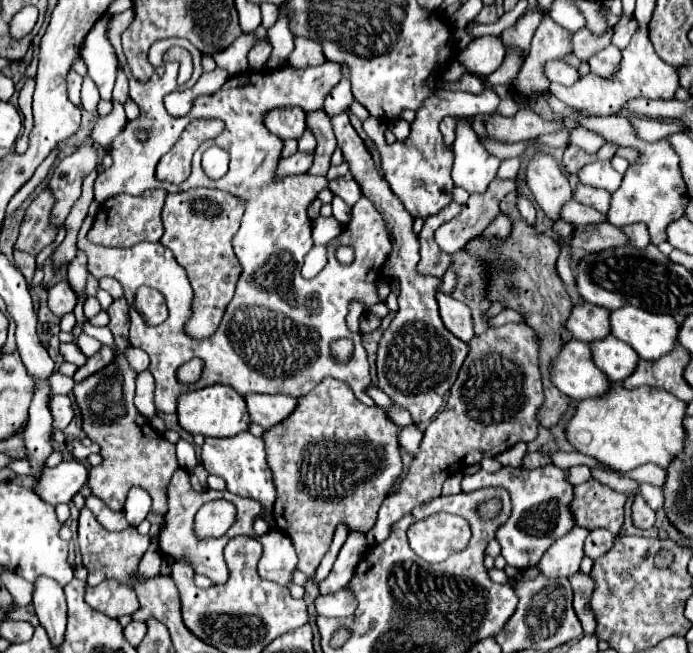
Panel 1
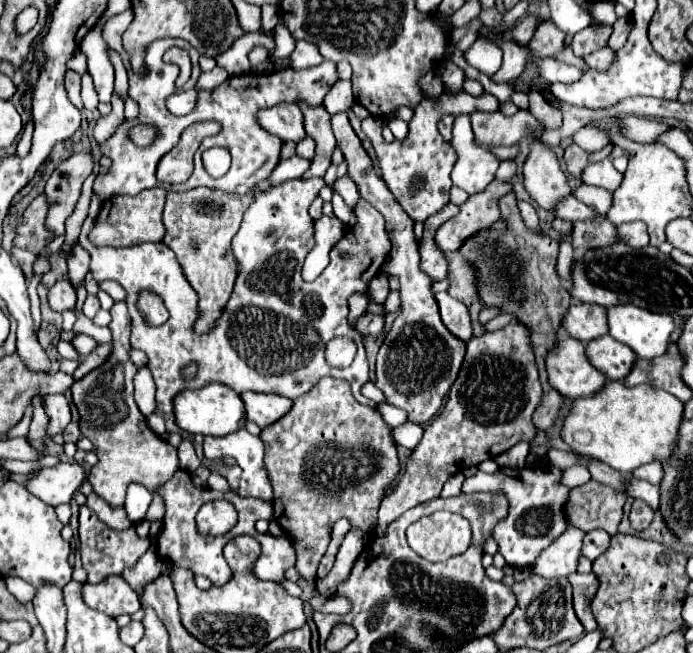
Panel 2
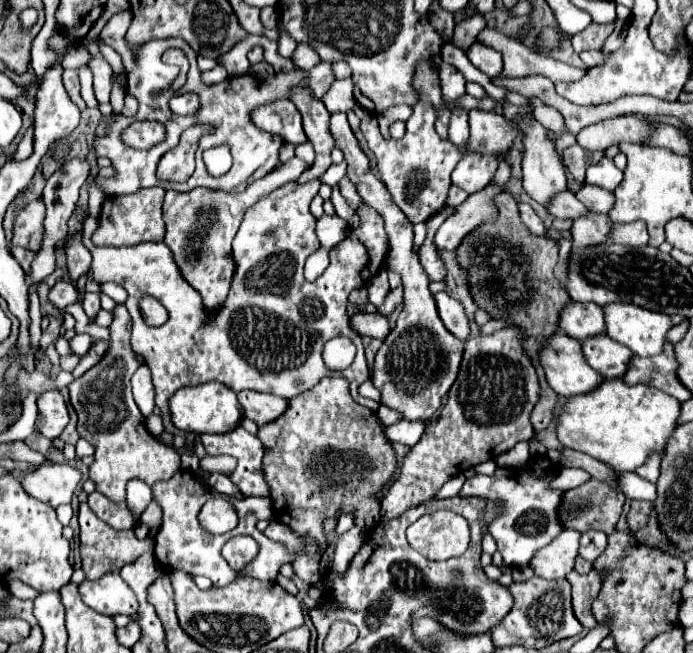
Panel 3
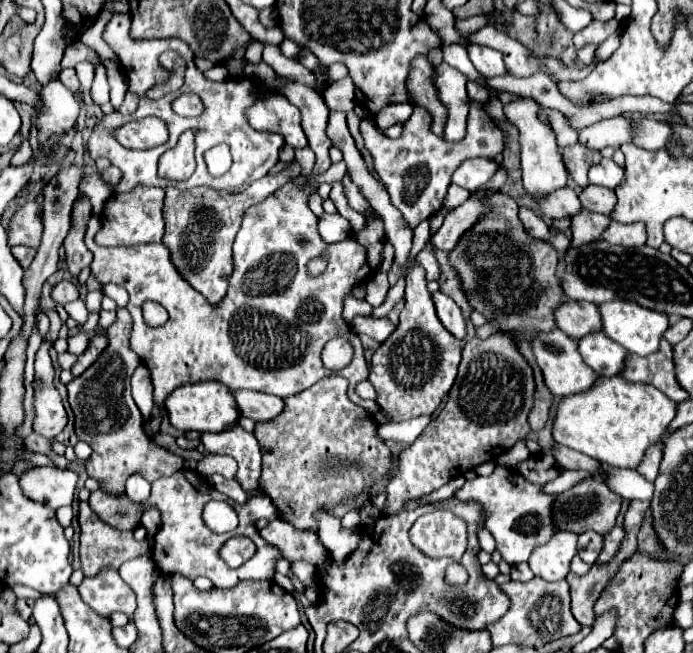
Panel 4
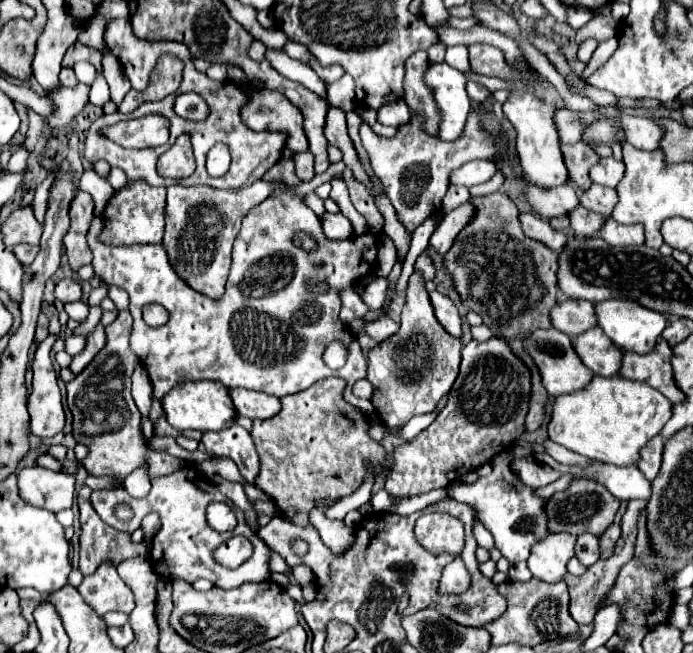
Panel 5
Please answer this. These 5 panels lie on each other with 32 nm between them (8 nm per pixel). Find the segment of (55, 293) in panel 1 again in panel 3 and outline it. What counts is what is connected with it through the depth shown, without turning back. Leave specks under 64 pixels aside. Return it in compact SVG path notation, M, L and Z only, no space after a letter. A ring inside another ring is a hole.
M60 280L56 282L56 286L50 290L50 300L56 308L64 310L68 304L76 302L78 300L78 288L74 282L70 280Z

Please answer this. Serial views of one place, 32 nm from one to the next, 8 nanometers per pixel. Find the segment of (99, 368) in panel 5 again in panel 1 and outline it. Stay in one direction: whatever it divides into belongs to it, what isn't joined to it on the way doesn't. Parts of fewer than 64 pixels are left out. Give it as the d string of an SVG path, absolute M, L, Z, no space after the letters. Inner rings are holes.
M124 298L114 300L112 306L108 308L108 314L110 314L108 328L112 330L116 342L114 360L102 370L88 376L86 380L78 382L72 390L76 404L82 412L82 430L92 442L100 446L102 456L102 464L90 470L88 484L94 496L104 500L108 508L116 511L123 510L130 486L142 486L152 496L152 513L164 516L168 510L164 490L172 474L178 470L176 448L156 430L152 430L148 420L134 406L136 372L124 356L124 350L130 346L128 342L130 320L126 300Z

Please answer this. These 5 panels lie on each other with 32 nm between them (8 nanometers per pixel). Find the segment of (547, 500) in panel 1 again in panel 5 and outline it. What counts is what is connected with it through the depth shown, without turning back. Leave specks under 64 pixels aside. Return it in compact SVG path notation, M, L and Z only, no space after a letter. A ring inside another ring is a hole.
M500 452L492 460L490 476L478 478L474 484L454 484L448 488L448 496L468 504L476 512L484 528L494 536L494 544L502 552L502 556L508 558L510 564L516 564L526 560L532 544L544 538L548 532L544 532L544 510L542 510L544 500L536 498L532 494L532 488L524 488L524 484L520 484L520 480L512 476L512 470L508 468L508 460L510 454Z

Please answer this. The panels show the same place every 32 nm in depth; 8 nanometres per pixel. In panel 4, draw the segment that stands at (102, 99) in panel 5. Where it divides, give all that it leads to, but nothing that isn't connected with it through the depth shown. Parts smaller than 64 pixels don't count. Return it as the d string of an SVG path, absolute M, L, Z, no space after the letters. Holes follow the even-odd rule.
M102 62L96 66L96 76L94 76L94 84L92 84L92 90L90 90L90 96L92 96L92 102L102 106L110 100L108 96L110 88L108 88L108 82L106 82L106 70L102 66Z

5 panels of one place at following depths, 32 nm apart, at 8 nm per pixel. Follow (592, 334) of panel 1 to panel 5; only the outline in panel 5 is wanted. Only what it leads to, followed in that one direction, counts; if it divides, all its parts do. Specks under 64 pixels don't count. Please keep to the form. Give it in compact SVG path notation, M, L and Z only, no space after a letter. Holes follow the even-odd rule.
M568 298L564 302L558 302L552 310L550 310L550 318L552 318L552 326L564 334L578 336L580 332L594 328L596 326L596 316L592 312L594 304L588 300L574 300Z

